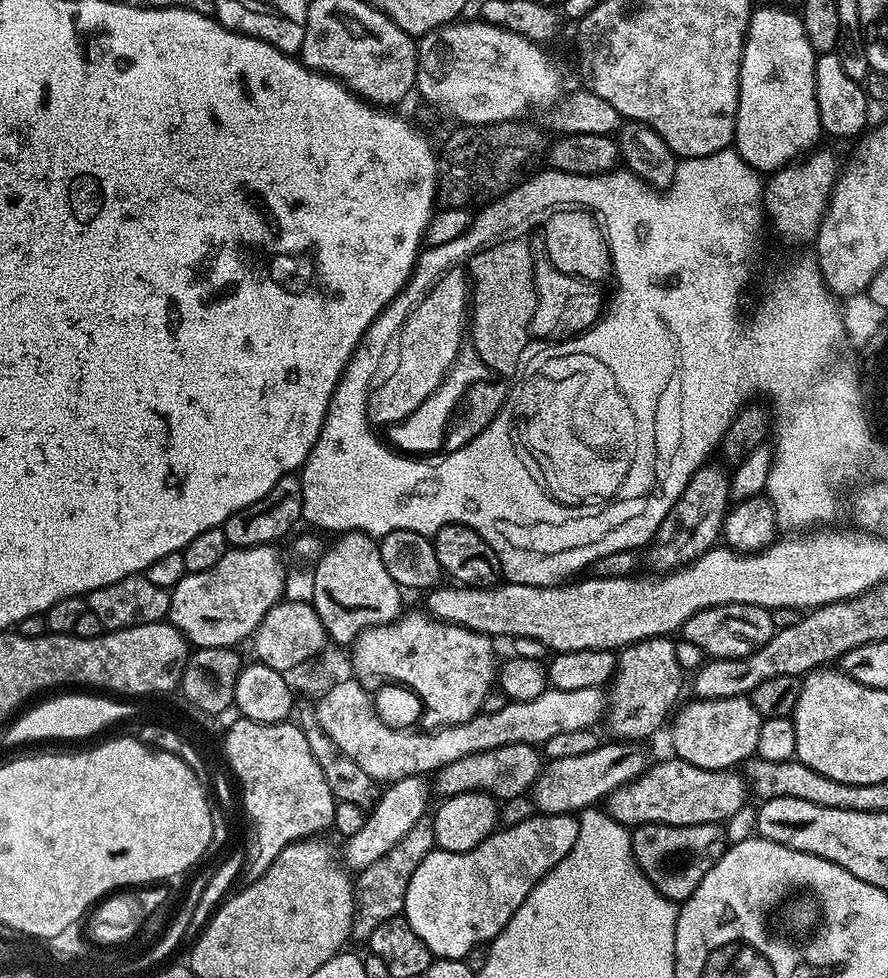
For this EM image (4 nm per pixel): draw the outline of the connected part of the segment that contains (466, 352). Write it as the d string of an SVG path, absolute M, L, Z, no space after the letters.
M464 346L457 354L456 361L450 366L444 380L432 394L404 421L389 427L386 434L393 449L404 454L432 454L432 451L443 449L445 429L452 420L454 413L461 407L467 392L475 383L489 379L488 367L476 353L475 348Z

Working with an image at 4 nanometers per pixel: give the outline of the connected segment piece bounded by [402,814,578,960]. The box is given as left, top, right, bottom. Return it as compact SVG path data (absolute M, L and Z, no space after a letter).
M537 814L518 826L501 827L474 850L433 850L410 878L402 914L433 957L463 960L474 946L488 944L502 931L537 882L570 854L574 838L578 838L575 815Z

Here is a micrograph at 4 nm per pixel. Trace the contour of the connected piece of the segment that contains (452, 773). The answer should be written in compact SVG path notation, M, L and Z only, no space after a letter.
M507 744L494 750L482 750L478 754L466 754L466 758L458 758L458 762L450 762L445 768L441 768L436 779L441 797L447 798L467 792L488 792L496 797L497 801L503 802L529 795L541 771L542 756L533 745Z

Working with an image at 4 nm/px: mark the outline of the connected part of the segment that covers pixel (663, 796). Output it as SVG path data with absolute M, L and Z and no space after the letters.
M679 758L653 763L643 775L622 785L606 798L606 811L619 824L639 826L642 824L720 824L736 816L744 808L750 796L750 784L739 776L739 771L702 770Z

